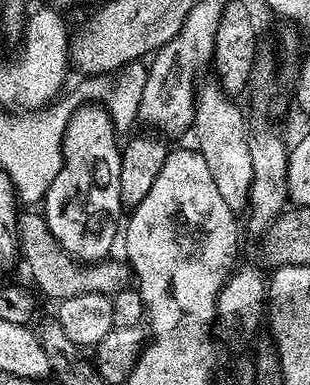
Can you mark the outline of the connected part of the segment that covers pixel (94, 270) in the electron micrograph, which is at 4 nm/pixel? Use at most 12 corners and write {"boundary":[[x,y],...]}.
{"boundary":[[41,212],[16,234],[33,288],[60,303],[115,294],[132,281],[125,260],[76,260]]}

